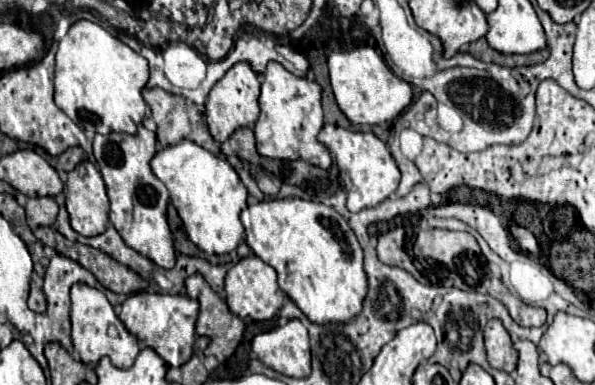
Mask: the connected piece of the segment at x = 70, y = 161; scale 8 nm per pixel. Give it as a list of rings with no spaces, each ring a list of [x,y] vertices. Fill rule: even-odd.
[[[69,148],[69,150],[65,150],[61,156],[49,156],[49,162],[51,162],[57,170],[65,170],[65,172],[73,170],[81,160],[83,160],[81,148]]]

